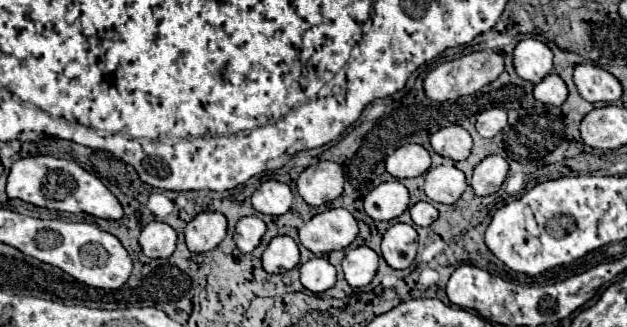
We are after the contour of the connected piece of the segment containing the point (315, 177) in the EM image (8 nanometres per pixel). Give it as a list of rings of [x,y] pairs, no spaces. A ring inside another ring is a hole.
[[[320,161],[320,163],[304,169],[300,173],[296,185],[298,185],[300,197],[308,205],[320,207],[342,195],[344,171],[334,161]]]

